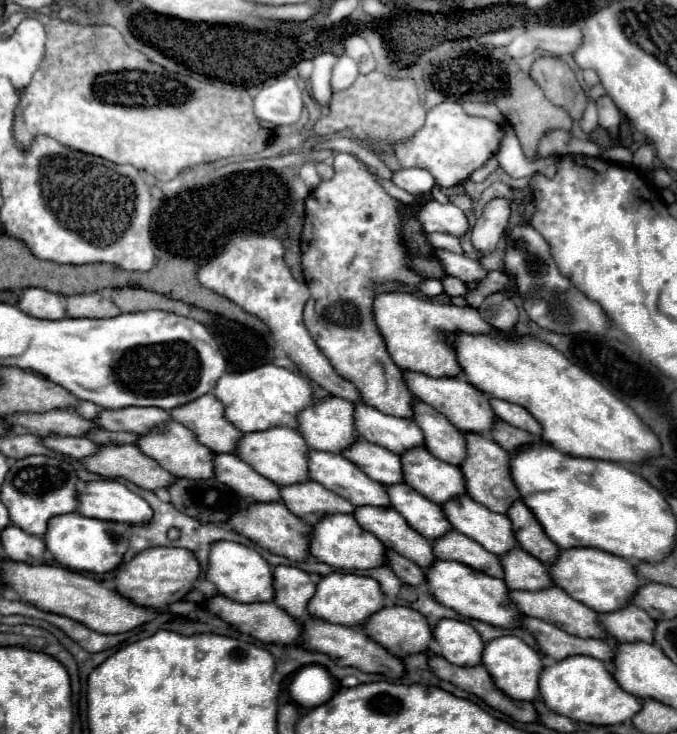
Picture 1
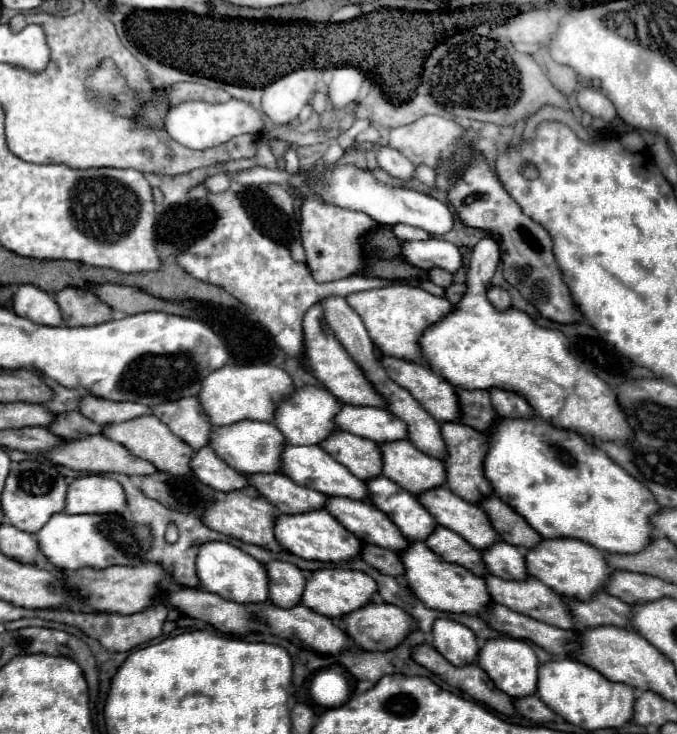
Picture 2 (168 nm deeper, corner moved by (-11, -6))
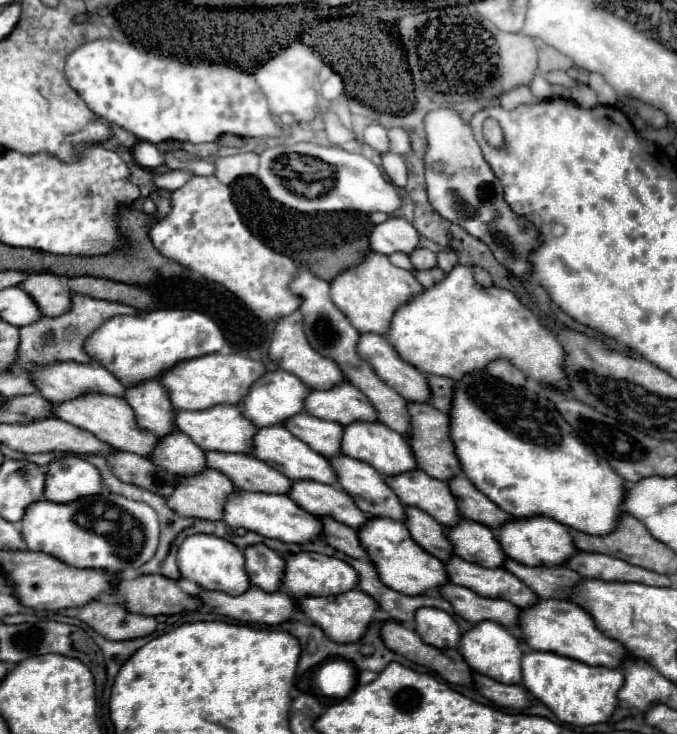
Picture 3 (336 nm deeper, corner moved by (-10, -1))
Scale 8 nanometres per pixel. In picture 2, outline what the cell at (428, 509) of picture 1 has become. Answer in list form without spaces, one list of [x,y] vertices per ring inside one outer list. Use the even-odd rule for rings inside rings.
[[[369,478],[365,480],[365,488],[367,500],[377,510],[385,512],[405,538],[423,540],[435,528],[433,516],[417,502],[417,498],[401,486],[395,486],[389,478]]]

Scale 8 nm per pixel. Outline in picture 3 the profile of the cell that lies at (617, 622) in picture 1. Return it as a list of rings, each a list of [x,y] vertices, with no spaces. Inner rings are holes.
[[[512,559],[504,567],[522,579],[540,599],[566,599],[562,597],[562,589],[570,589],[574,581],[582,581],[578,573],[566,567],[526,567]]]

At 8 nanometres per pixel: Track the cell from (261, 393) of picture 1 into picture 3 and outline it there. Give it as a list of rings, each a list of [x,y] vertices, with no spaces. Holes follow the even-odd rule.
[[[212,353],[176,365],[160,379],[160,383],[170,391],[170,399],[176,409],[210,409],[210,405],[238,405],[238,397],[242,397],[242,393],[246,393],[262,373],[266,373],[266,365],[262,361],[238,353]]]

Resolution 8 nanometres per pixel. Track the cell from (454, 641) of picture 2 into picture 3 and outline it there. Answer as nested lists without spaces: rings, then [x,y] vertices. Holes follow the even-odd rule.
[[[422,607],[416,613],[416,633],[424,643],[438,649],[458,649],[458,637],[462,631],[452,615],[442,609]]]

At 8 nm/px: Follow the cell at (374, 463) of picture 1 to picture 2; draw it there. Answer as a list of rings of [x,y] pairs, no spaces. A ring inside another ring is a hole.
[[[335,430],[325,440],[321,440],[319,446],[359,480],[369,480],[381,474],[379,446],[367,438]]]

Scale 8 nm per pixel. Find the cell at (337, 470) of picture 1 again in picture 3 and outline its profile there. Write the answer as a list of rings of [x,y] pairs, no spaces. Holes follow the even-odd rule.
[[[262,427],[262,429],[258,429],[258,433],[254,435],[254,453],[252,455],[256,459],[268,463],[276,471],[284,473],[292,481],[310,479],[310,481],[334,485],[338,479],[330,461],[326,457],[322,457],[320,453],[314,453],[314,449],[310,449],[304,441],[294,437],[286,427]]]

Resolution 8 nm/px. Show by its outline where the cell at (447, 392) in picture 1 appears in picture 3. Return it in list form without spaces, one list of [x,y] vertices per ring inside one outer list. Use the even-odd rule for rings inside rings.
[[[372,333],[360,335],[358,353],[374,367],[376,375],[404,399],[412,403],[428,403],[432,399],[432,389],[426,375],[414,369],[414,365],[402,361],[386,337]]]

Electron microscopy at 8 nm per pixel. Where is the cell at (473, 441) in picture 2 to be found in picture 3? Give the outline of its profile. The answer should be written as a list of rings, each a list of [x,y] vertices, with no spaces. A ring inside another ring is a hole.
[[[408,403],[410,417],[412,417],[412,435],[408,437],[412,451],[416,455],[416,461],[422,471],[426,471],[430,477],[436,477],[440,481],[450,481],[450,477],[462,475],[460,461],[456,457],[454,443],[450,439],[450,417],[438,409],[434,409],[430,403]]]

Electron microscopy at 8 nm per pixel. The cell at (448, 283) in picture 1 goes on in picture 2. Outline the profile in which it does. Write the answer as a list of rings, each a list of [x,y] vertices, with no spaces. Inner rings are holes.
[[[431,268],[431,270],[427,270],[427,274],[429,274],[431,282],[435,282],[435,284],[441,286],[441,288],[447,288],[447,286],[453,282],[451,272],[447,272],[447,270],[443,270],[443,268]]]

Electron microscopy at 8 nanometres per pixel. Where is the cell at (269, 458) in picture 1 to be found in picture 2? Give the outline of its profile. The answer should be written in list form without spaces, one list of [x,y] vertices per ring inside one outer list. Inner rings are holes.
[[[241,420],[229,426],[215,426],[209,436],[209,448],[213,448],[213,452],[231,468],[243,474],[279,472],[279,446],[283,446],[283,434],[279,434],[271,422]]]

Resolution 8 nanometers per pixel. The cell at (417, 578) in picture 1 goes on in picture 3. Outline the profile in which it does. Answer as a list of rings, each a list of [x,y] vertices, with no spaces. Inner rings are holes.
[[[322,517],[324,523],[324,541],[332,545],[334,549],[346,553],[348,557],[356,559],[368,559],[366,549],[362,549],[362,543],[358,541],[358,531],[334,521],[332,517]]]

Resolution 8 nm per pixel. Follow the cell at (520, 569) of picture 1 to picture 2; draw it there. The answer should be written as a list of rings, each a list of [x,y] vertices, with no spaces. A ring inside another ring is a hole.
[[[497,540],[489,548],[485,548],[481,552],[481,558],[485,562],[485,568],[503,580],[523,580],[529,576],[523,566],[523,552],[503,540]]]

